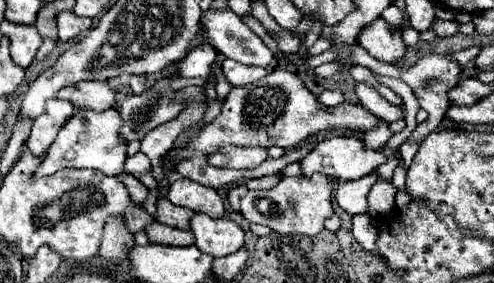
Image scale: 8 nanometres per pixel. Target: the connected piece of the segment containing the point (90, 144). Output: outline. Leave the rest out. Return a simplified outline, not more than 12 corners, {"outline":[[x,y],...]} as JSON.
{"outline":[[118,108],[76,110],[36,176],[64,166],[122,176],[144,210],[148,188],[124,174]]}

